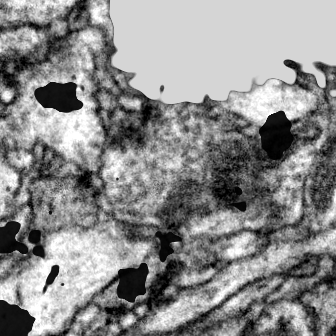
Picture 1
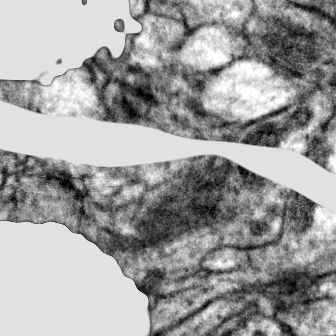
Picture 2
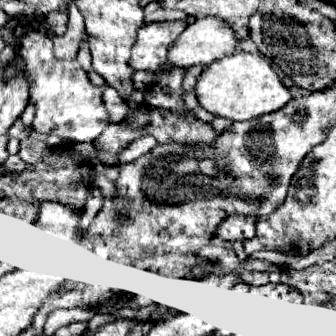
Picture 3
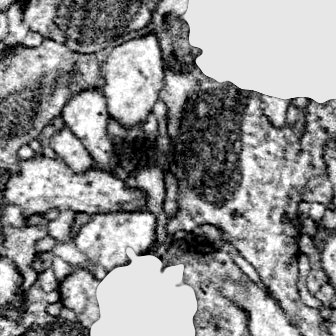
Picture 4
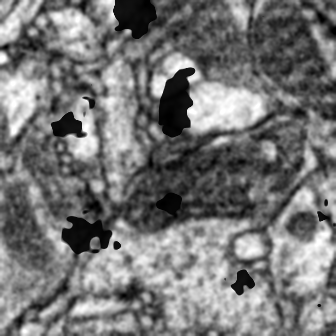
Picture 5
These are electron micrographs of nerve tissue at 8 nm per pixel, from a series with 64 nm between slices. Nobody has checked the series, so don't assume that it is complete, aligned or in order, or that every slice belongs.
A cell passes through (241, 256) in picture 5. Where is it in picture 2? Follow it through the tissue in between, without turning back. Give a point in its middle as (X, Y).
(227, 259)

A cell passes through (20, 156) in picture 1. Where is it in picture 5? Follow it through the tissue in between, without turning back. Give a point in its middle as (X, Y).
(46, 120)

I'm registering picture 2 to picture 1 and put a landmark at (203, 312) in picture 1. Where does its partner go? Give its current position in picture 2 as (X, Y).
(181, 318)

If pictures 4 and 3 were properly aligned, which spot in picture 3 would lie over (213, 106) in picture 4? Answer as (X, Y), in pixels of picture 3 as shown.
(226, 174)

